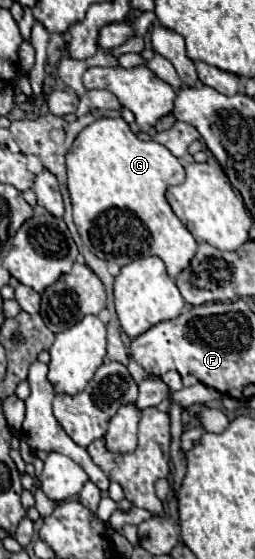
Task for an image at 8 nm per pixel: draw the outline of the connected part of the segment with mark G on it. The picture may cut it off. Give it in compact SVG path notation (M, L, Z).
M97 118L93 124L83 128L67 154L67 186L73 204L73 220L81 234L83 244L101 260L125 266L137 258L159 256L169 276L175 280L191 262L197 250L197 242L191 232L171 210L165 190L185 180L185 168L181 162L157 142L141 142L123 118Z

